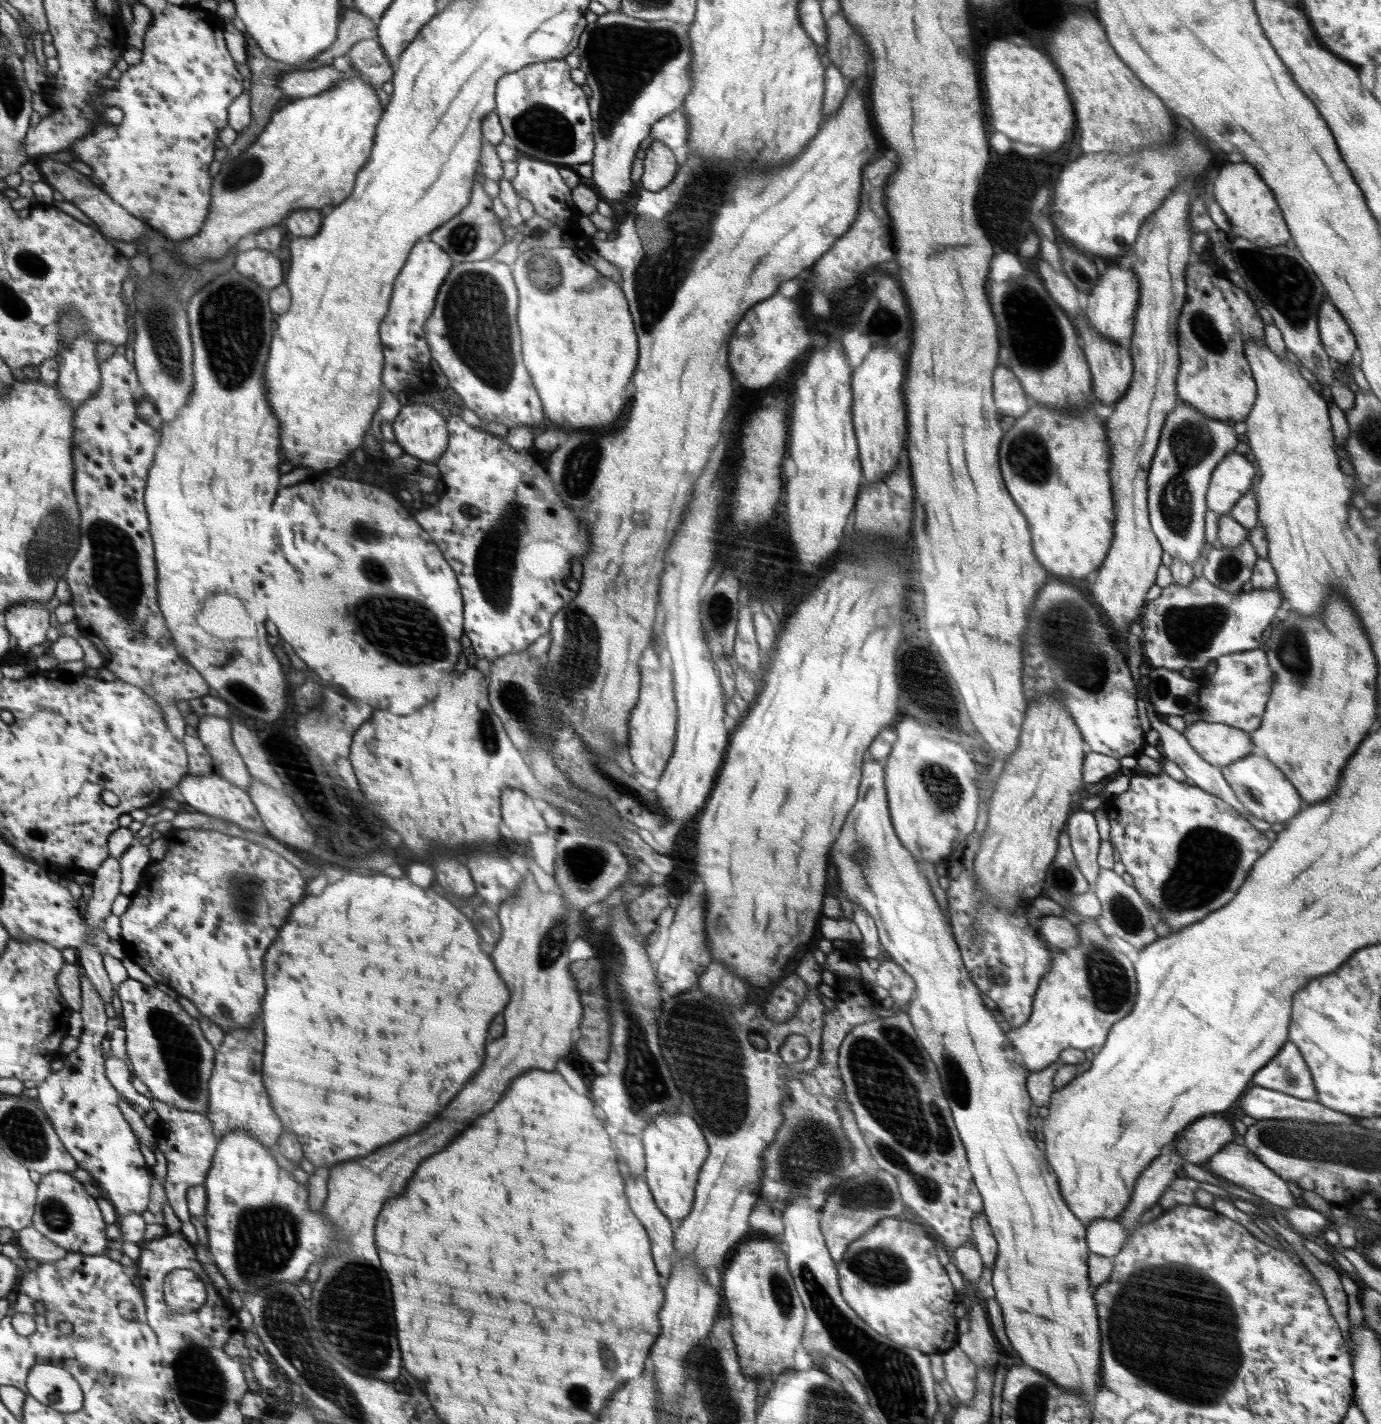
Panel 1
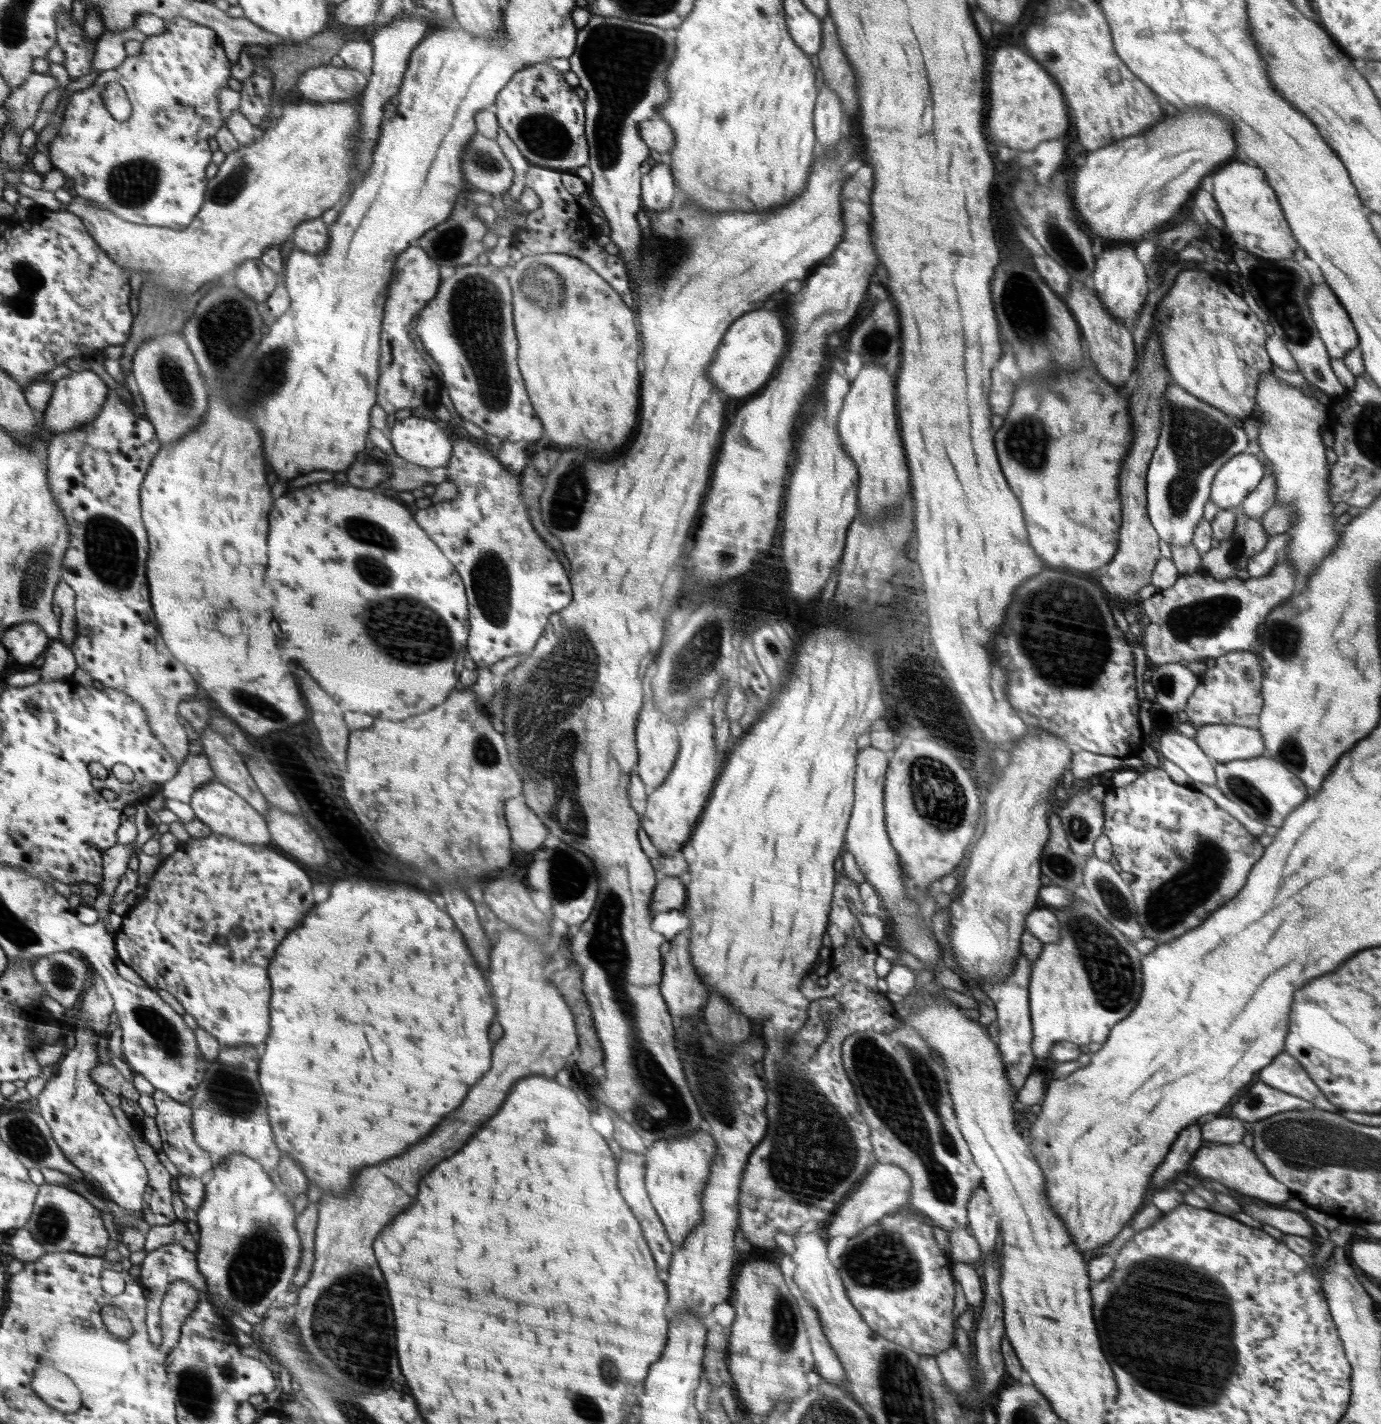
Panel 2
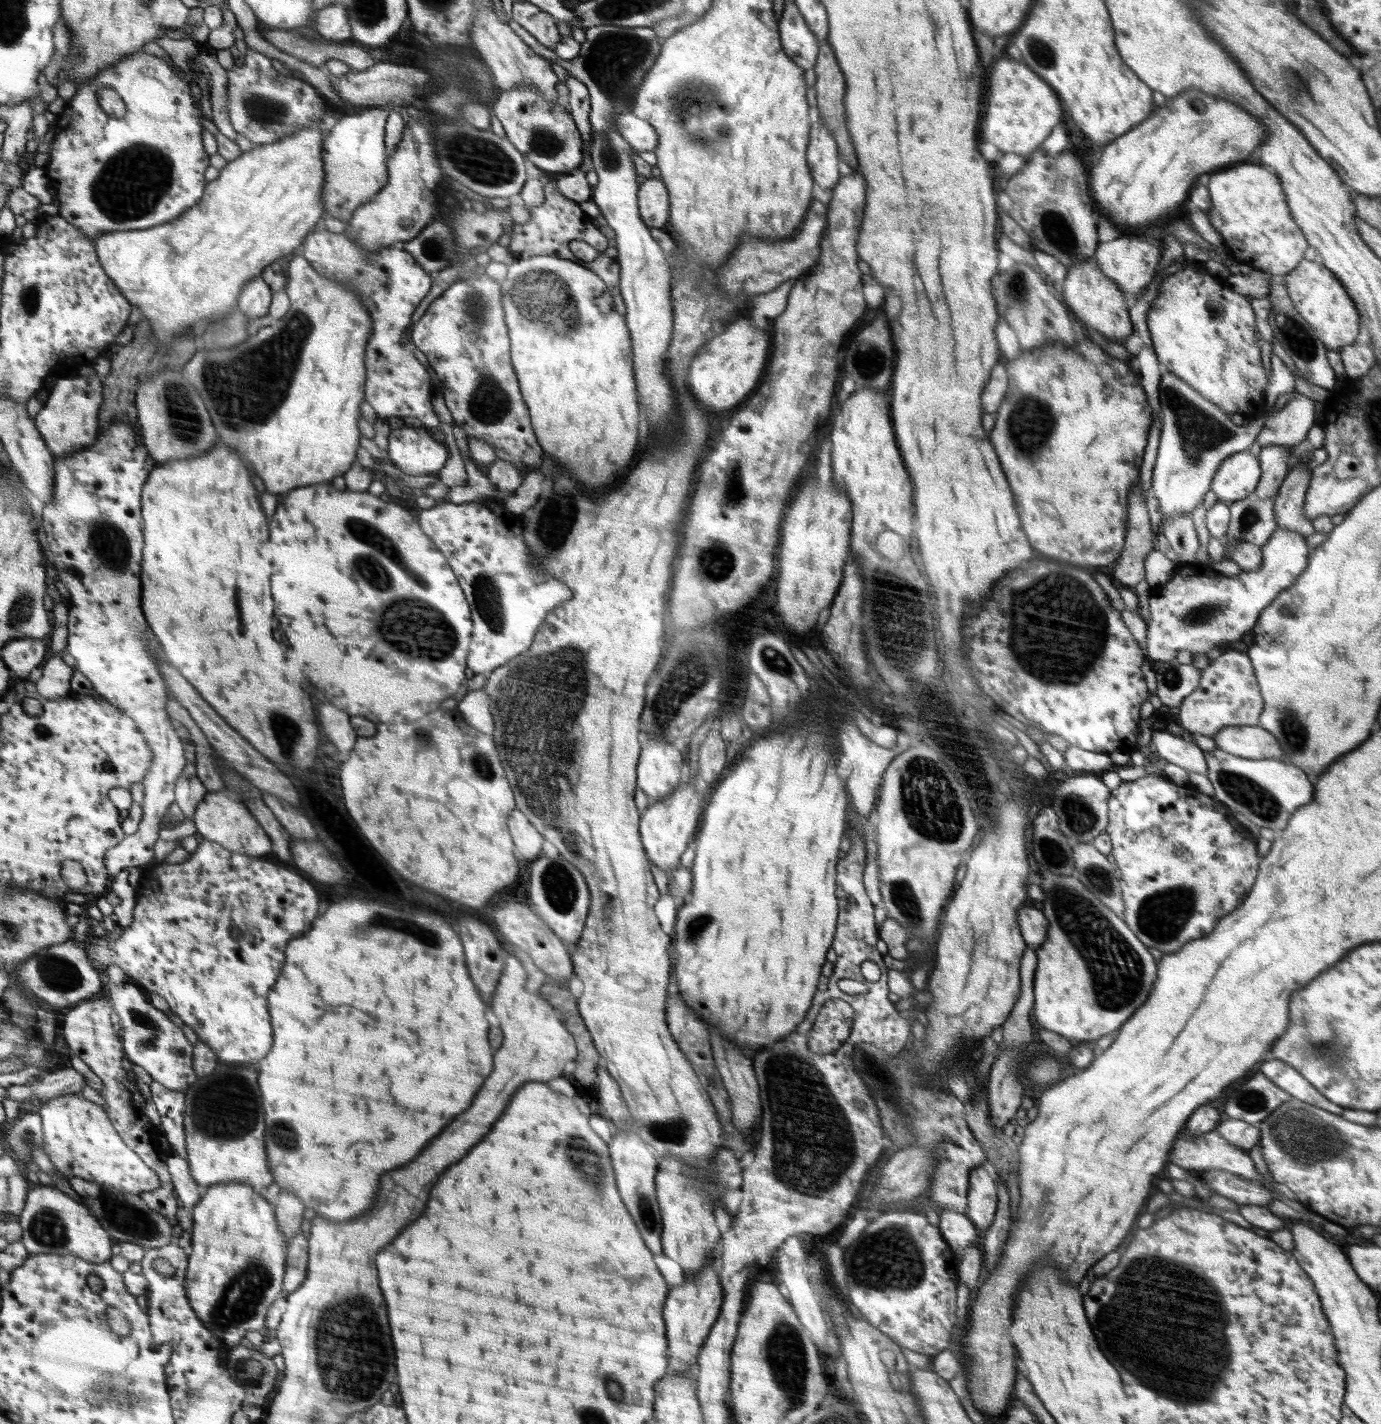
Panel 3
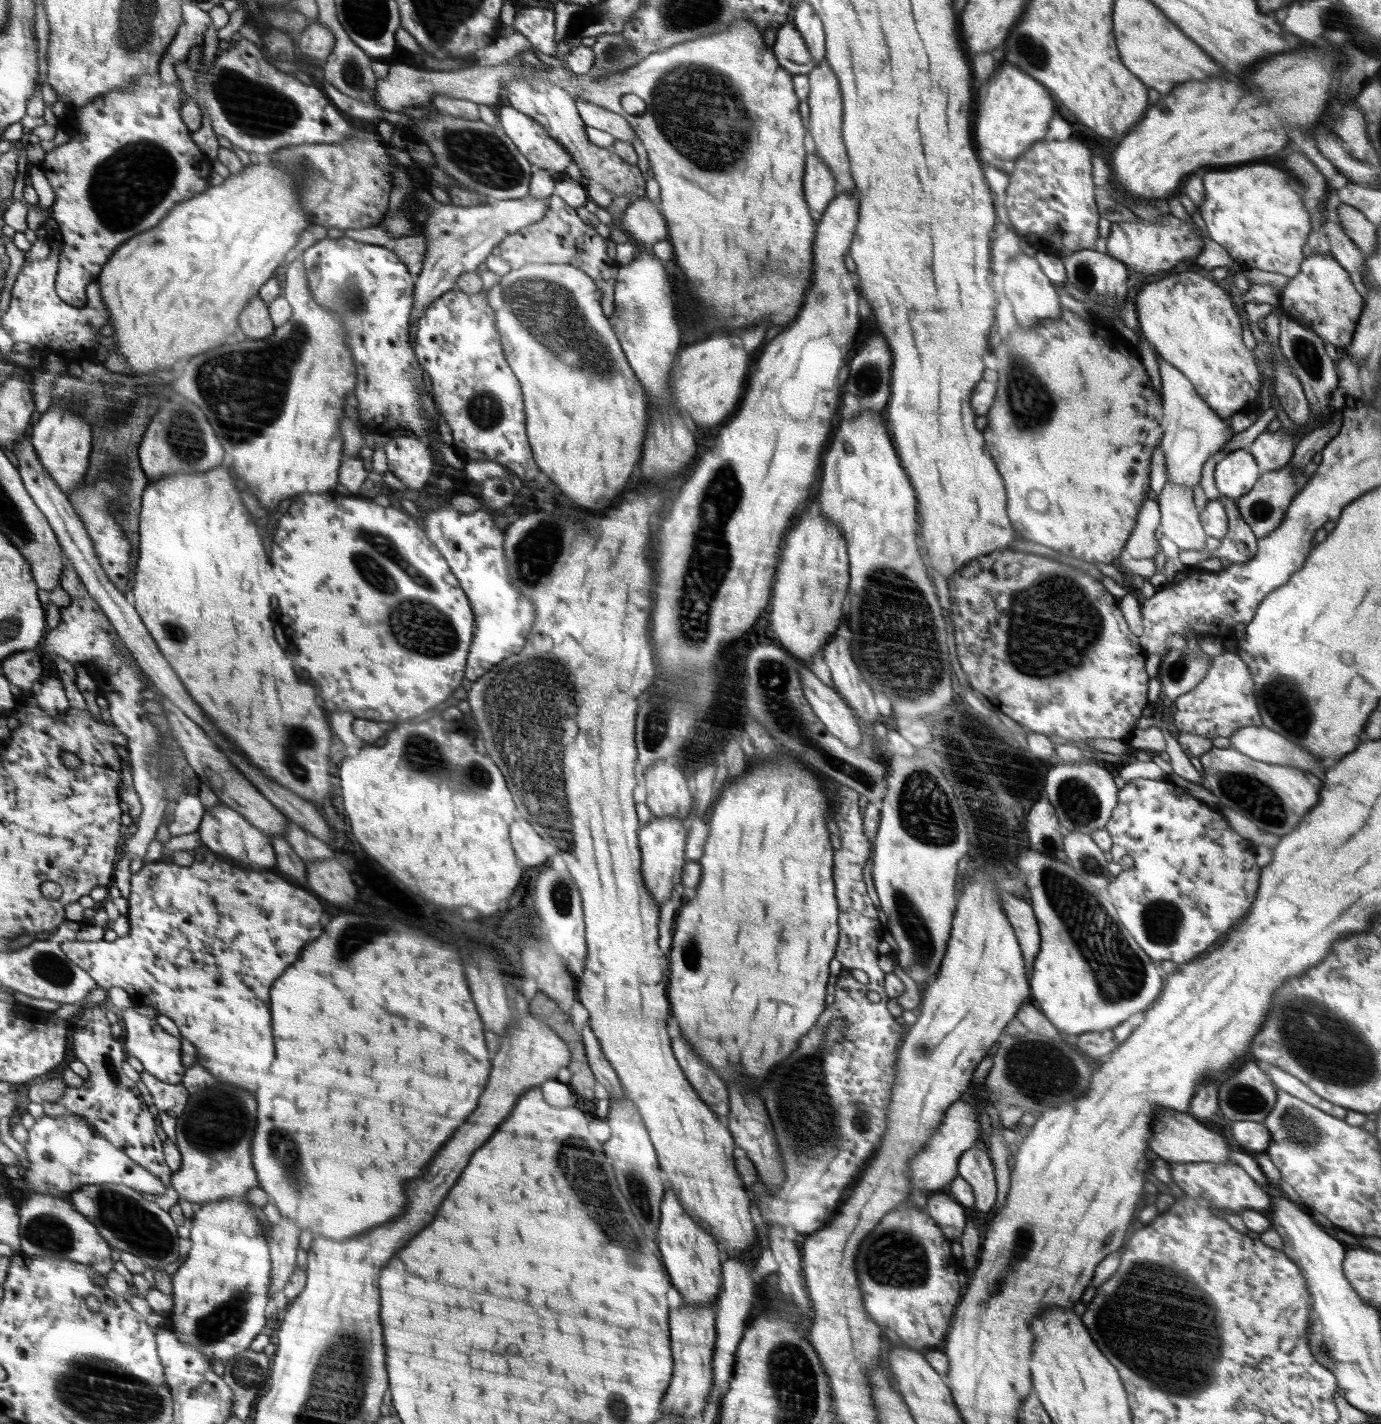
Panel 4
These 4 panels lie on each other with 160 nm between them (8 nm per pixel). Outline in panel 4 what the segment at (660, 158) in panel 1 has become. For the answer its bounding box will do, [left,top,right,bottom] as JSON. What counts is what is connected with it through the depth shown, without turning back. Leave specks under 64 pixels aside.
[619,196,668,246]

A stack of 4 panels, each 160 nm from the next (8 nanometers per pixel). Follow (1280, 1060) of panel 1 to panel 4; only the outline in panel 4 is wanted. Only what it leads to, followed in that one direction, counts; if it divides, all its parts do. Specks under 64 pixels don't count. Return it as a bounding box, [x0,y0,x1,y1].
[1268,1066,1346,1118]

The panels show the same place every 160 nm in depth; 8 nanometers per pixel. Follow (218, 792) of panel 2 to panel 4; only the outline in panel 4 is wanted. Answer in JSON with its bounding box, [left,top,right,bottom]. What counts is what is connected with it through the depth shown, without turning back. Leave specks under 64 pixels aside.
[196,802,277,870]

